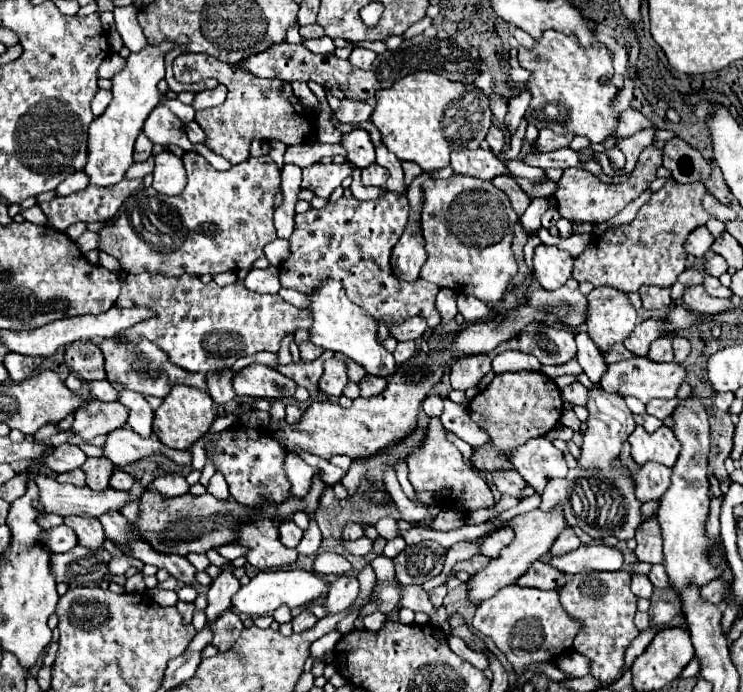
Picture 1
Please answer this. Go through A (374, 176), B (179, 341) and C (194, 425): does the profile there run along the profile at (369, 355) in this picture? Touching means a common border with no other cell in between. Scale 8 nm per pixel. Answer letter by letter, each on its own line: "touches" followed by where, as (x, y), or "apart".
A: apart
B: touches (311, 318)
C: apart

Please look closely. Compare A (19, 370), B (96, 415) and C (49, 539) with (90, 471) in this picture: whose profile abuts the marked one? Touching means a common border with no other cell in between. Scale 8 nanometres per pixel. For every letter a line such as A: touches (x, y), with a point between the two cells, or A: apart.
A: apart
B: apart
C: apart

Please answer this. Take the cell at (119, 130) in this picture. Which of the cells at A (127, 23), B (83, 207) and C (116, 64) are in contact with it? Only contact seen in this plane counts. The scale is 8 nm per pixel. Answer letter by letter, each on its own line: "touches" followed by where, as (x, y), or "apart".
A: touches (140, 50)
B: touches (107, 185)
C: touches (120, 70)

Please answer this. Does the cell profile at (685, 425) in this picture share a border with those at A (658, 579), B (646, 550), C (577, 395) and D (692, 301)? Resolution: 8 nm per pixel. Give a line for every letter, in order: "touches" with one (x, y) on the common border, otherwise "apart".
A: touches (667, 575)
B: touches (662, 538)
C: apart
D: apart

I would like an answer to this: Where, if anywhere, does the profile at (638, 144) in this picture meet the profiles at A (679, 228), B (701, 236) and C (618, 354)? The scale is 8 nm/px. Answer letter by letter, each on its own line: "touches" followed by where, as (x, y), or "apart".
A: apart
B: apart
C: apart

